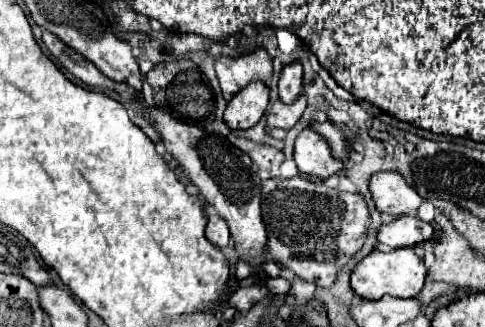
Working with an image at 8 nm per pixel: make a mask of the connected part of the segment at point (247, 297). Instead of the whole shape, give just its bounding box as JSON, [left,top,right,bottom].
[226,286,268,310]

